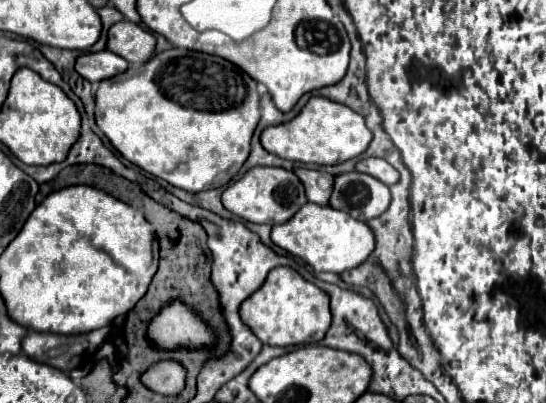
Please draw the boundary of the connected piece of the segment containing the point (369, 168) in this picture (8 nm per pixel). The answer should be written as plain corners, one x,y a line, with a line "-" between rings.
364,159
364,161
358,161
356,169
366,173
366,175
376,177
378,181
382,181
386,185
394,185
400,179
398,171
390,163
386,163
384,159

